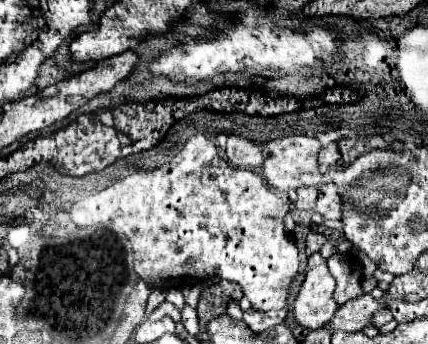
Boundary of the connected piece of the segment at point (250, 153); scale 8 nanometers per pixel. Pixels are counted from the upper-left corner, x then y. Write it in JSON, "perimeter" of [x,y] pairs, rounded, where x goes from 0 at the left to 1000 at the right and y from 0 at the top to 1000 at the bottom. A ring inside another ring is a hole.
{"perimeter":[[[556,395],[533,398],[533,424],[528,424],[528,453],[542,471],[542,483],[561,488],[603,488],[617,471],[612,453],[612,419],[607,427],[593,424],[593,413],[577,401],[556,401]]]}

